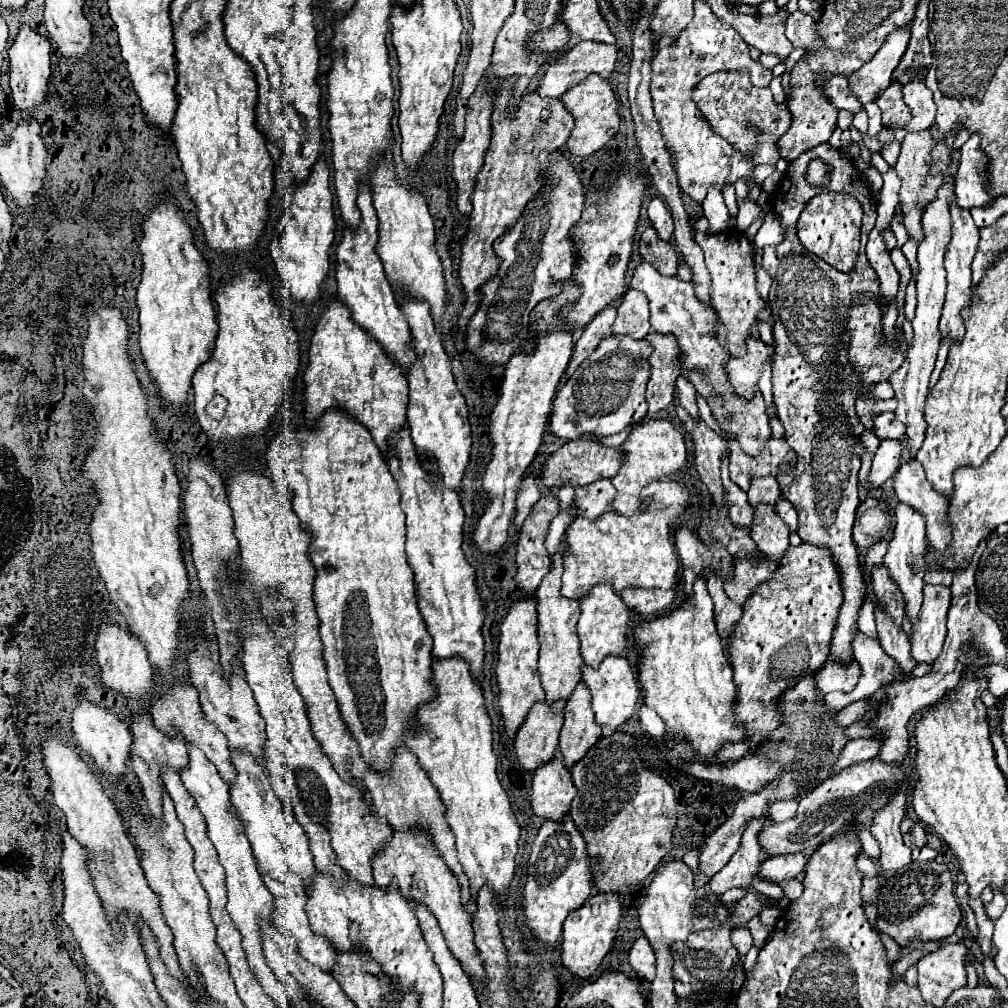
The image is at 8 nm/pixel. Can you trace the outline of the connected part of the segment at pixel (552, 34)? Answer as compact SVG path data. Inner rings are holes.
M554 22L550 26L550 30L544 30L542 34L536 34L534 38L534 46L538 48L538 54L544 56L544 52L558 52L564 42L568 42L568 30L560 24L560 22Z

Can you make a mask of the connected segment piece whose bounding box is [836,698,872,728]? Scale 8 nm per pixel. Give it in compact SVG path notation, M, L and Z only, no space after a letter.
M864 698L864 700L860 700L860 702L852 702L852 704L844 706L844 708L838 712L836 724L842 726L842 728L846 728L846 726L854 724L860 716L864 716L870 708L872 708L872 698Z

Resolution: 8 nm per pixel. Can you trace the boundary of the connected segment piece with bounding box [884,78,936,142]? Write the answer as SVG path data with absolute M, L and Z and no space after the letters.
M914 78L910 84L904 86L902 94L904 94L904 104L912 112L912 120L908 122L908 126L884 126L888 130L892 130L894 138L900 140L900 142L904 140L904 136L908 132L928 130L934 122L934 116L936 116L936 104L934 104L932 92L926 88L924 80Z

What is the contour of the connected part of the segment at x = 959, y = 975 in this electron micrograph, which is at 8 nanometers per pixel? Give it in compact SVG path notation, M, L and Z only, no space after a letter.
M946 944L918 960L918 988L926 1002L942 1006L954 990L966 986L966 956L964 944Z

